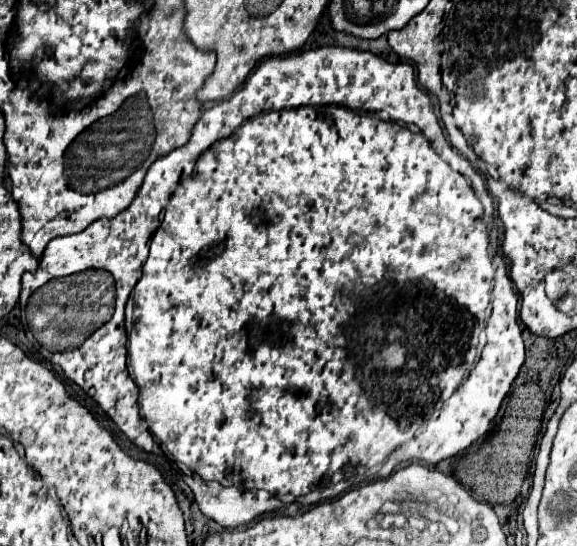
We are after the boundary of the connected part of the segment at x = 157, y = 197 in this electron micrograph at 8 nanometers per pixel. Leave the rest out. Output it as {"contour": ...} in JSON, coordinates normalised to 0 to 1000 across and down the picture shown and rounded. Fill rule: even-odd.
{"contour":[[[565,82],[553,90],[529,93],[522,101],[459,108],[428,141],[425,156],[404,178],[352,203],[352,211],[345,214],[345,222],[338,225],[338,233],[331,240],[328,258],[317,269],[307,269],[296,280],[289,280],[286,288],[272,291],[258,306],[248,339],[241,342],[234,364],[227,368],[227,375],[220,383],[213,383],[206,394],[199,394],[192,401],[168,401],[147,423],[130,427],[130,430],[99,434],[81,449],[81,456],[75,460],[68,493],[61,500],[43,500],[38,505],[33,557],[45,559],[50,540],[92,507],[113,507],[123,500],[147,496],[154,489],[196,496],[196,504],[203,511],[203,546],[199,548],[199,573],[196,573],[192,588],[182,592],[179,599],[172,599],[168,606],[161,606],[161,614],[154,614],[154,621],[147,621],[147,628],[140,628],[140,636],[130,636],[127,643],[71,639],[71,647],[85,661],[99,665],[123,698],[130,698],[140,712],[147,712],[237,819],[251,822],[258,830],[276,830],[276,819],[265,804],[265,797],[269,797],[279,808],[279,815],[289,819],[289,826],[307,844],[321,848],[334,866],[348,870],[355,881],[364,881],[355,885],[348,874],[334,870],[331,877],[324,877],[324,888],[331,892],[334,910],[355,947],[376,954],[383,965],[407,969],[407,965],[435,958],[445,943],[452,943],[459,936],[480,932],[484,929],[480,907],[504,903],[511,910],[522,910],[542,896],[563,892],[553,899],[553,918],[567,918],[591,903],[591,888],[581,888],[581,885],[598,881],[601,874],[608,874],[615,866],[633,866],[634,863],[634,874],[619,874],[619,885],[622,885],[629,877],[641,881],[674,874],[685,863],[685,855],[692,855],[695,848],[721,844],[754,852],[775,837],[799,830],[802,822],[809,822],[820,808],[827,808],[834,797],[841,797],[851,786],[851,771],[861,760],[875,723],[882,720],[886,701],[896,690],[899,672],[906,668],[906,654],[910,654],[903,595],[899,595],[899,581],[896,581],[896,537],[889,529],[886,511],[879,507],[875,478],[868,478],[868,485],[861,485],[861,493],[854,496],[854,482],[851,482],[851,467],[847,467],[847,430],[844,430],[841,407],[853,408],[858,403],[856,390],[854,364],[841,342],[837,324],[771,255],[744,178],[719,152],[716,119],[709,115],[681,119],[681,115],[667,112],[664,104],[653,104],[640,93]],[[685,222],[716,225],[730,236],[730,244],[712,244],[705,233],[698,233]],[[338,295],[341,295],[338,313],[310,335],[317,302],[338,299]],[[286,375],[289,375],[286,397],[276,416],[276,390],[282,386]],[[227,533],[234,540],[234,570],[231,570],[231,603],[224,610],[224,632],[217,636],[220,621],[217,621],[215,571]],[[847,551],[851,551],[851,577],[847,577],[847,588],[841,599],[844,632],[834,647],[834,658],[823,665],[823,632],[827,632],[823,588],[834,581],[830,566],[841,570]]]}

